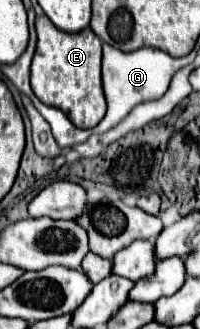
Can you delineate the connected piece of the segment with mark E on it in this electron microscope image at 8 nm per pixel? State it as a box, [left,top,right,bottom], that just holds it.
[32,16,106,128]

